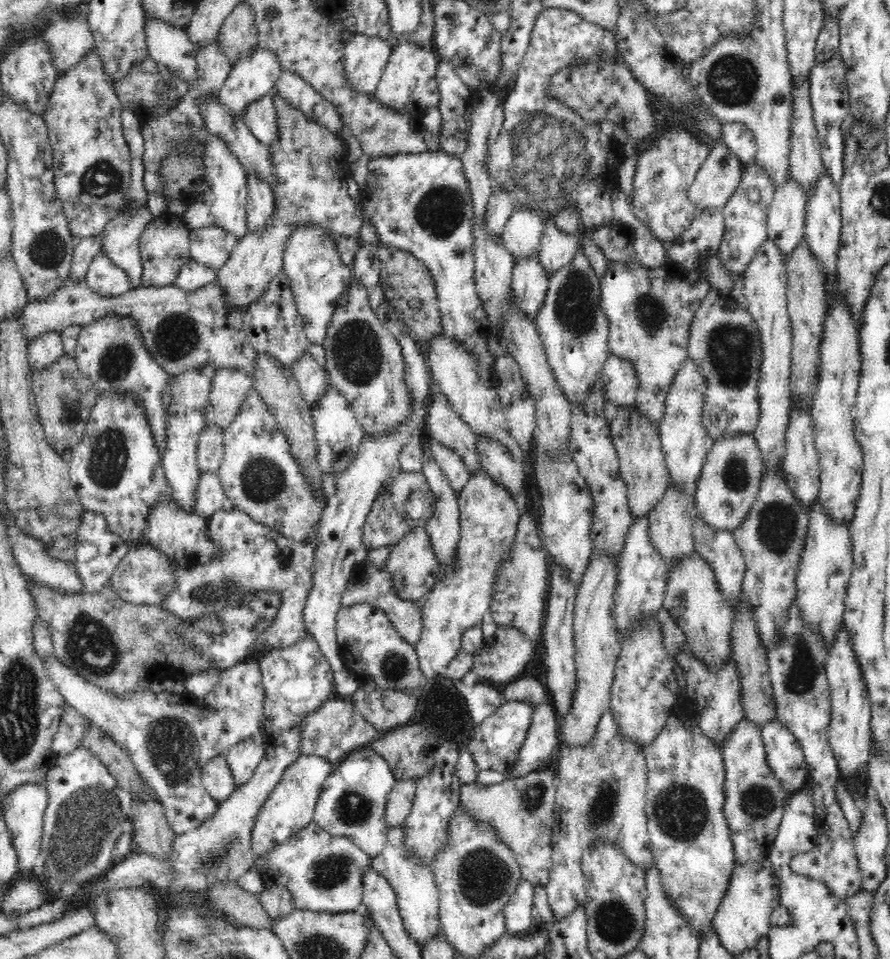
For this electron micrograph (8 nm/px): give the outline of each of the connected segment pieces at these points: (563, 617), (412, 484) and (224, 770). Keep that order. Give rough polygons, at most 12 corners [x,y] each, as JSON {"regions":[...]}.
{"regions":[[[553,565],[543,618],[546,689],[563,720],[576,692],[577,586]],[[398,471],[389,491],[412,528],[427,525],[436,497],[422,471]],[[224,755],[202,767],[201,781],[219,803],[237,789]]]}

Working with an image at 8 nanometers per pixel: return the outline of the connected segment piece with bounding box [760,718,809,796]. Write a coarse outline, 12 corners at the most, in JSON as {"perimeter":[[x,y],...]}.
{"perimeter":[[773,718],[762,726],[766,764],[787,796],[808,784],[802,747]]}

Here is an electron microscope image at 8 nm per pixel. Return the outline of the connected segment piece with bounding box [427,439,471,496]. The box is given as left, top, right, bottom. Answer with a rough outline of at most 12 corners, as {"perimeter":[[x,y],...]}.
{"perimeter":[[427,439],[432,457],[456,491],[470,478],[470,469],[450,447]]}

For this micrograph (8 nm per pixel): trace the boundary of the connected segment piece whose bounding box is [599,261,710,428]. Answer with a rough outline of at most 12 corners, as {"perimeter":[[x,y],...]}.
{"perimeter":[[609,262],[610,353],[656,427],[710,283],[676,263]]}

